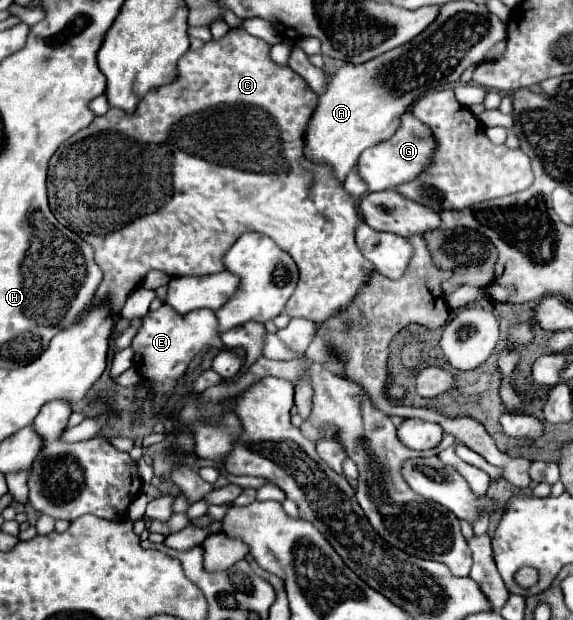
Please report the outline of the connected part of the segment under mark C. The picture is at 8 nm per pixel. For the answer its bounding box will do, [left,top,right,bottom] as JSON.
[48,28,376,320]

